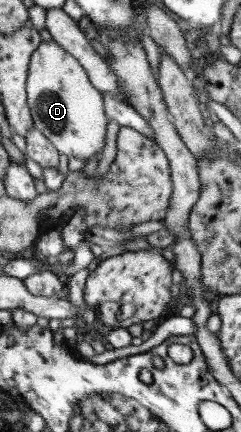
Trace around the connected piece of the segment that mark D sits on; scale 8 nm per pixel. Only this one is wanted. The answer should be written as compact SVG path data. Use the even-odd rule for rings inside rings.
M40 40L30 54L25 94L33 126L58 153L81 159L85 163L96 157L96 153L101 153L107 123L102 92L90 84L76 58L56 42Z

